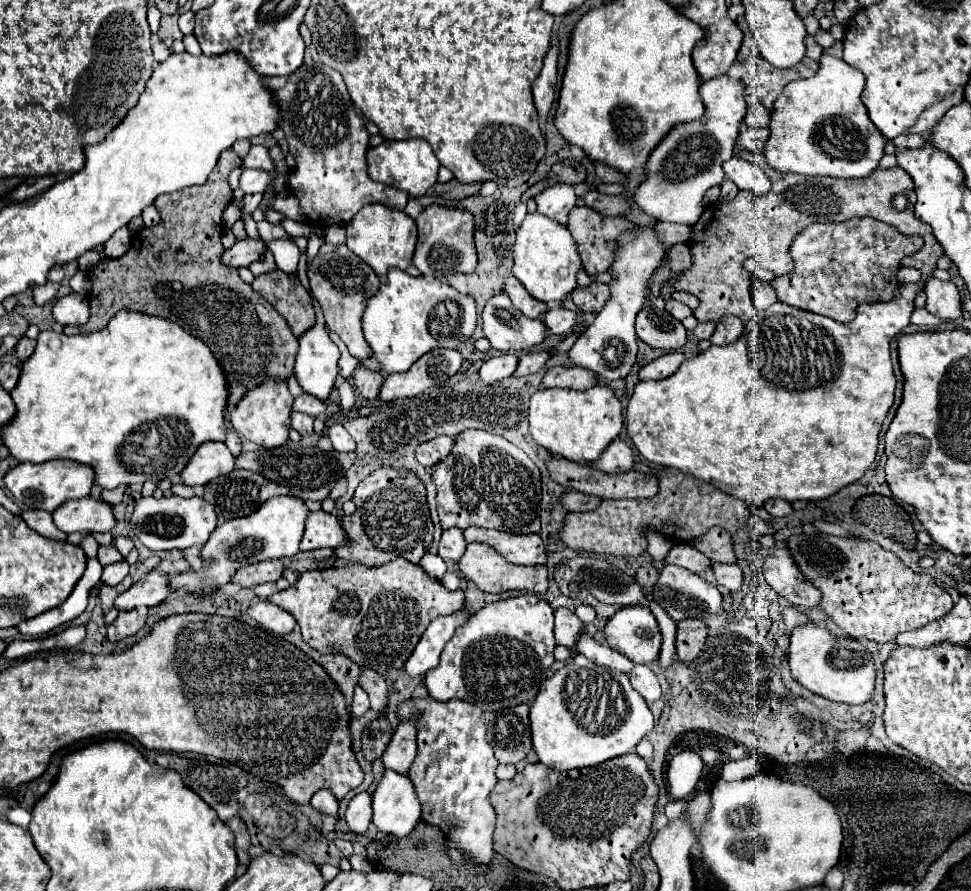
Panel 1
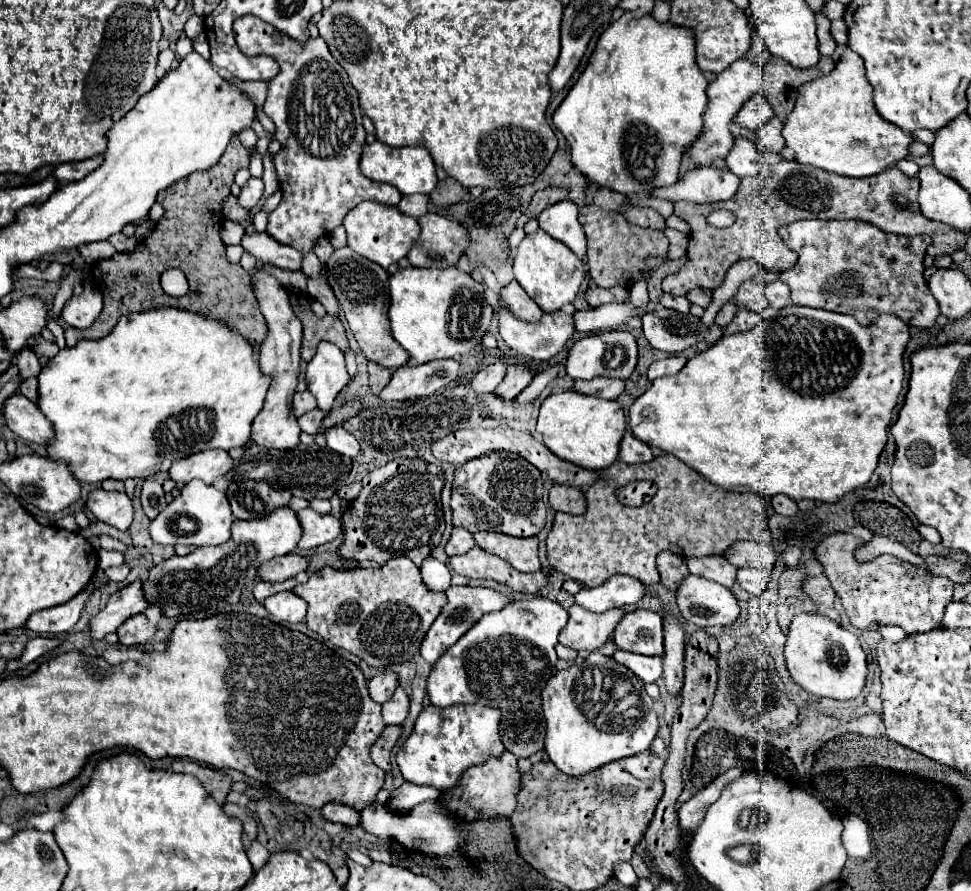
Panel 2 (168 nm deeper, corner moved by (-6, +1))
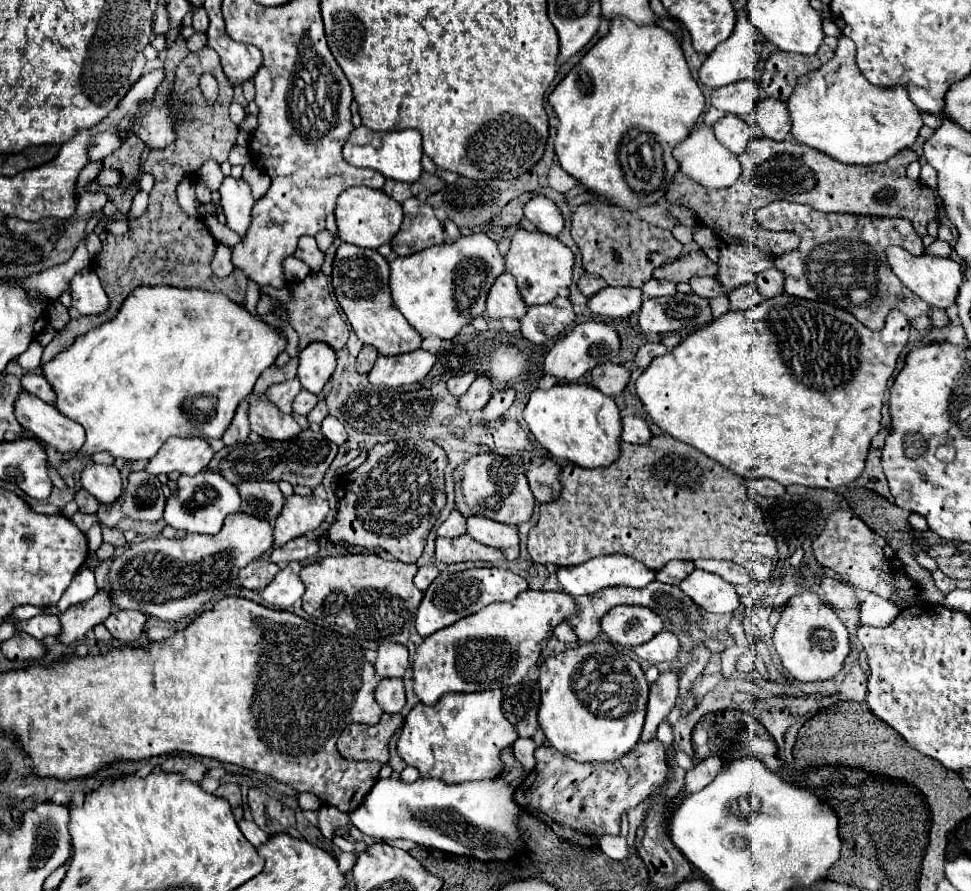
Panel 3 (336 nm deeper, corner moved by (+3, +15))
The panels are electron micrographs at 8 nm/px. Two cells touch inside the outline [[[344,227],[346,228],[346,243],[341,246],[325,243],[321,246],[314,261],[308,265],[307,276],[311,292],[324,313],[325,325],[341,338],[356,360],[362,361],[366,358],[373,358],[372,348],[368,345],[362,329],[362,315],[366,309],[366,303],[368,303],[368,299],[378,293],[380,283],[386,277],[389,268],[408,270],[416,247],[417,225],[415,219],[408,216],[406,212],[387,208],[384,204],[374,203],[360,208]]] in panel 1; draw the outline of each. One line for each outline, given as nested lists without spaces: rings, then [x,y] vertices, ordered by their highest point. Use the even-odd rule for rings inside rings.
[[[367,204],[360,208],[356,215],[347,222],[346,247],[359,256],[382,279],[386,277],[389,268],[395,267],[407,271],[412,263],[412,257],[417,241],[417,225],[415,219],[406,212],[387,208],[384,204]]]
[[[330,243],[321,246],[314,261],[308,265],[307,276],[311,292],[324,313],[327,328],[341,338],[356,360],[372,359],[372,348],[363,334],[362,315],[368,299],[378,293],[383,279],[378,277],[376,272],[362,258],[351,252],[345,244],[335,246]]]

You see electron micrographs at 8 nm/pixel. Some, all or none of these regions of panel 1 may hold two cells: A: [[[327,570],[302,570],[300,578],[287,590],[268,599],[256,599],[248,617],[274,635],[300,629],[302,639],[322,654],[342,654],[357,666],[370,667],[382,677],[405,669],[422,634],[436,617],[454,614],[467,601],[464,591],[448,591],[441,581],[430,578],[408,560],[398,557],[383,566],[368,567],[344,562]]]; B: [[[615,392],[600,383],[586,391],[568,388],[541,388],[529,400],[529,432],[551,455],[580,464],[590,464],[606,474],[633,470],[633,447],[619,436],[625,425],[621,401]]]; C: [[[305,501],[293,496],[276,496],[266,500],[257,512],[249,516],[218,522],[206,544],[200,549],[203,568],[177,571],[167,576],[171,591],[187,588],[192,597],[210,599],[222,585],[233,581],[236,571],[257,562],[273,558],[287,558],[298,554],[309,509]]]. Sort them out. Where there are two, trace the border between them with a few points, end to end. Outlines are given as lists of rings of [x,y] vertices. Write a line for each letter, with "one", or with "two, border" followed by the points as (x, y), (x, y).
A: two, border (267, 599), (284, 607), (296, 620), (298, 627)
B: two, border (619, 436), (605, 450), (590, 464)
C: one

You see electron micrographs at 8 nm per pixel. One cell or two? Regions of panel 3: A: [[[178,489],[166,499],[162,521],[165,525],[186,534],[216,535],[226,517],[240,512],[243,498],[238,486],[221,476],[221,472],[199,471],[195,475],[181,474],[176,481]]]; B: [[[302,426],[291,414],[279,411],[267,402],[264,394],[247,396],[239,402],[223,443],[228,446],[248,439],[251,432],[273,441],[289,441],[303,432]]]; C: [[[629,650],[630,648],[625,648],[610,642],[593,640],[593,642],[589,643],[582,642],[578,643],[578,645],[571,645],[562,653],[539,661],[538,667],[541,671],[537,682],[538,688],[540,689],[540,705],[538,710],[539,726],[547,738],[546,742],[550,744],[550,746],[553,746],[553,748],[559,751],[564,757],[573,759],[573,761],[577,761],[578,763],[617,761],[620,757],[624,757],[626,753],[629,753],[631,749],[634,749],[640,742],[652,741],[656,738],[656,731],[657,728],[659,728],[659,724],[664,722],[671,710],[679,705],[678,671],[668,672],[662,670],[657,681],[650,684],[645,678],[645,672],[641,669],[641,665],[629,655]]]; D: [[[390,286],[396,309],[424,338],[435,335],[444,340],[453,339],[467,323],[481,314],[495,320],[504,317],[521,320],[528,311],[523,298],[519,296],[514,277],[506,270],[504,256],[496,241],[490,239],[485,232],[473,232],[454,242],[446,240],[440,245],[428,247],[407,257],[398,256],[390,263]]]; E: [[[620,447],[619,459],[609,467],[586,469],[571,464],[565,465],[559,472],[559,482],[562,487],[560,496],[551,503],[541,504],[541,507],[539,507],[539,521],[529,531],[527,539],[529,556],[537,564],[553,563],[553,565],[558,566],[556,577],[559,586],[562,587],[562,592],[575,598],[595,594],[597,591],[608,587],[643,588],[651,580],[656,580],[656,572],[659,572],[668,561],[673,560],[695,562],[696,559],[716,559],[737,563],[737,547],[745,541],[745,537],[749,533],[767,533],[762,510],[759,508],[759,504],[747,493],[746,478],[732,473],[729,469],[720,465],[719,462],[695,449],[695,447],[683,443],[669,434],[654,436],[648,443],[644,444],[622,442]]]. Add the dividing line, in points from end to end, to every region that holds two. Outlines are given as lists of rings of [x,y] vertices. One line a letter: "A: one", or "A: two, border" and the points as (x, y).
A: one
B: two, border (250, 396), (247, 420), (251, 431)
C: two, border (650, 684), (643, 726), (640, 732), (640, 741)
D: two, border (506, 270), (488, 289), (485, 297), (484, 313)
E: two, border (558, 567), (581, 564), (594, 556), (602, 554), (618, 553), (635, 558), (655, 572)

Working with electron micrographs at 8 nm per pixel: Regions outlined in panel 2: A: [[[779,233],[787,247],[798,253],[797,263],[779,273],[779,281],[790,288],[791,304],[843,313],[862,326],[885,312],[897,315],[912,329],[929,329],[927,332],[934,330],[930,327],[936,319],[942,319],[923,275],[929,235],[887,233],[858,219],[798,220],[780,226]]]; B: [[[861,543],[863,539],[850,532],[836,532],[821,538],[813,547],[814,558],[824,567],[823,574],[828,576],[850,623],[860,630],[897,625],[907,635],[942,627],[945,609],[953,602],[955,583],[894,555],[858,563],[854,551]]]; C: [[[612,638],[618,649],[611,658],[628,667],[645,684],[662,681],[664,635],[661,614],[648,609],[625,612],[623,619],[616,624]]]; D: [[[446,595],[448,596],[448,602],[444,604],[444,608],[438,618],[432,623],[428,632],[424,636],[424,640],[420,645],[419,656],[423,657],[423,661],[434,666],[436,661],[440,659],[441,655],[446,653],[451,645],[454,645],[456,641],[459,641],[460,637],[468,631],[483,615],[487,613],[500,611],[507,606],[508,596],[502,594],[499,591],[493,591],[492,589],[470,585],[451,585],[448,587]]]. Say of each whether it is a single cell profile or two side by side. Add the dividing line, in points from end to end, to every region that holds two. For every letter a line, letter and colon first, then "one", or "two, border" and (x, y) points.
A: one
B: one
C: two, border (618, 649), (640, 654), (661, 656)
D: one

